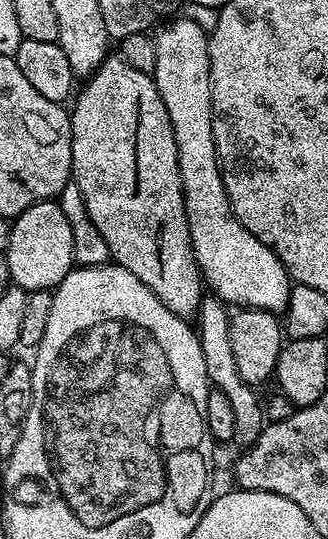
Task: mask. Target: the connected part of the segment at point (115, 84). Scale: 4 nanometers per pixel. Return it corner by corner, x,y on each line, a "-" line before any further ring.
114,53
104,60
94,74
77,92
70,111
72,133
72,181
88,205
88,217
104,236
110,250
110,258
117,266
128,269
132,277
140,277
165,307
176,317
190,321
197,316
204,298
202,271
194,256
188,233
184,193
180,181
180,165
176,139
164,109
164,101
154,84
151,73
132,69
121,54

